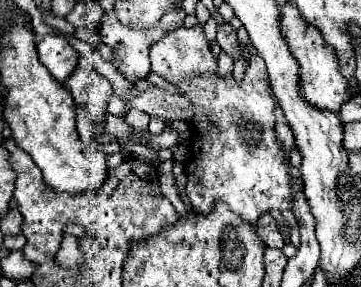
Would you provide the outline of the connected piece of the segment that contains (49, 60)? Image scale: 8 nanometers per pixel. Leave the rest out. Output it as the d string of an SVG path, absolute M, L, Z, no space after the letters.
M45 35L37 43L37 53L41 63L51 71L51 75L63 83L79 65L79 53L69 45L67 37Z

